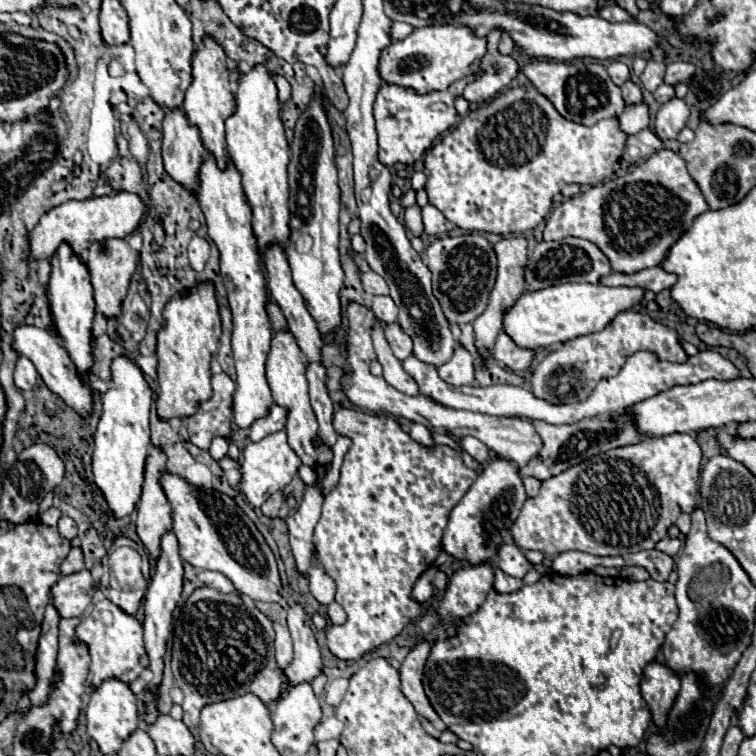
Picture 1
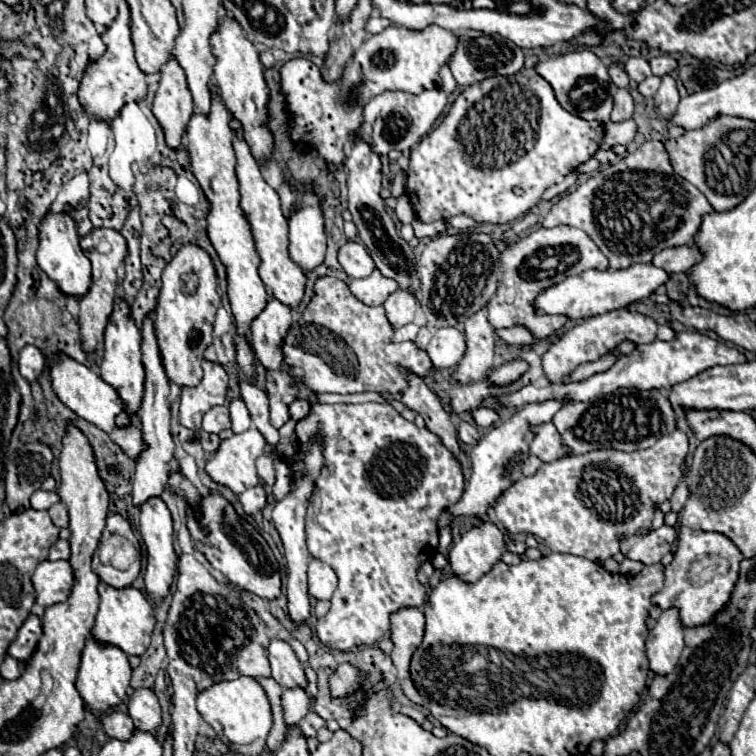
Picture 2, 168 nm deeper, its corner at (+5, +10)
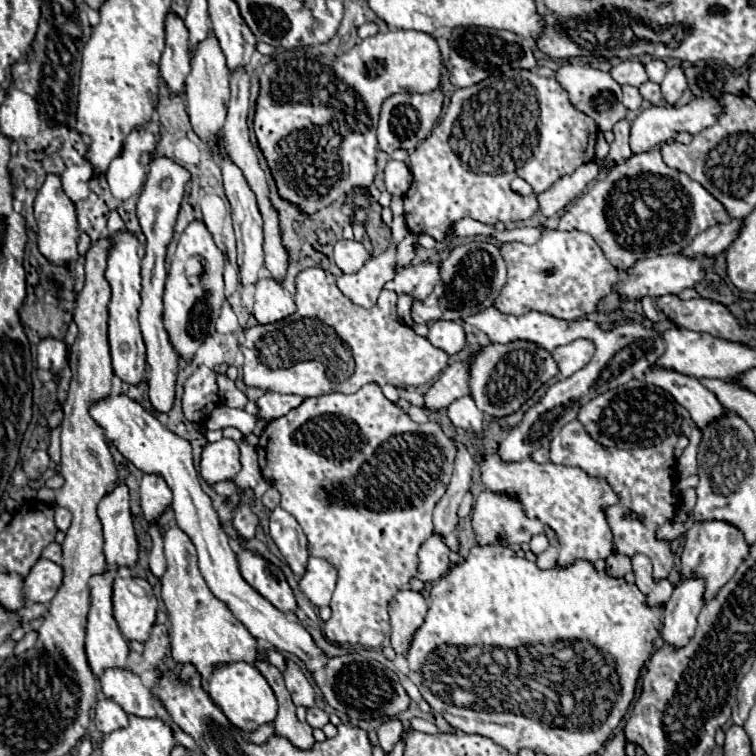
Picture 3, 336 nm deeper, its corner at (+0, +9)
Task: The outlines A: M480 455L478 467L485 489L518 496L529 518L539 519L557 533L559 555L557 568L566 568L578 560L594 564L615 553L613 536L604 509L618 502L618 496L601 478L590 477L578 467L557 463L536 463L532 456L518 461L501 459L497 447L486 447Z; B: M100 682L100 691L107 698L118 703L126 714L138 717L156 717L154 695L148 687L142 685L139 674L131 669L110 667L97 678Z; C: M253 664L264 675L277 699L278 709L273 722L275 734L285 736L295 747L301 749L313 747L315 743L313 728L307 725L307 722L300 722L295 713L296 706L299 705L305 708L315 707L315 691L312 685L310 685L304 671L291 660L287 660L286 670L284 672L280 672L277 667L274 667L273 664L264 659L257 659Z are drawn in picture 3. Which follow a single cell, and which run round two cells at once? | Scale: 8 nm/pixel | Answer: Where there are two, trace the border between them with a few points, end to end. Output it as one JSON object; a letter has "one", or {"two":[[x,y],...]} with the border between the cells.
{"A":"one","B":"one","C":{"two":[[283,672],[284,684],[295,706]]}}

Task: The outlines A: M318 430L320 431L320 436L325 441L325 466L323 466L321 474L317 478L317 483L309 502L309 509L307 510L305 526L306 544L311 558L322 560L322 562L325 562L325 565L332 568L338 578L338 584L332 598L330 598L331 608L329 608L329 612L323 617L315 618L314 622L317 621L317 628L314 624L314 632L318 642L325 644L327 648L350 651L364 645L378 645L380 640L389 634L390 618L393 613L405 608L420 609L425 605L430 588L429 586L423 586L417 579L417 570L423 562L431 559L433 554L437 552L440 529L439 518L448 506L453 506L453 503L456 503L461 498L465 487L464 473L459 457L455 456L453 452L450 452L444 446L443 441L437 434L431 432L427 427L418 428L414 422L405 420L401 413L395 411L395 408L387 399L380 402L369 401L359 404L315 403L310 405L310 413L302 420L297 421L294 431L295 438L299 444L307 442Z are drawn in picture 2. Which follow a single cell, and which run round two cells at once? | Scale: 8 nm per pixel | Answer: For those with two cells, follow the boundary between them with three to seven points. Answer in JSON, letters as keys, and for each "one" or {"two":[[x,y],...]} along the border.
{"A":"one"}

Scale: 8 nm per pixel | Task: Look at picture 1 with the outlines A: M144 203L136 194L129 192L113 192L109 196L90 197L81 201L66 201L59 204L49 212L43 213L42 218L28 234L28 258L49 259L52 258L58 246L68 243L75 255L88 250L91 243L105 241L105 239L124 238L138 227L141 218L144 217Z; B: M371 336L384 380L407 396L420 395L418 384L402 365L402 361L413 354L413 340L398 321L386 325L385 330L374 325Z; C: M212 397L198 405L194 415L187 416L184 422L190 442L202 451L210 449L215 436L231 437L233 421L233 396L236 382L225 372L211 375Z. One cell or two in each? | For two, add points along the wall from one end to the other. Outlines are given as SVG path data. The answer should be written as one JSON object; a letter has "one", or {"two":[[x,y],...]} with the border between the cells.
{"A":"one","B":{"two":[[384,330],[384,337],[390,350],[401,361]]},"C":"one"}

